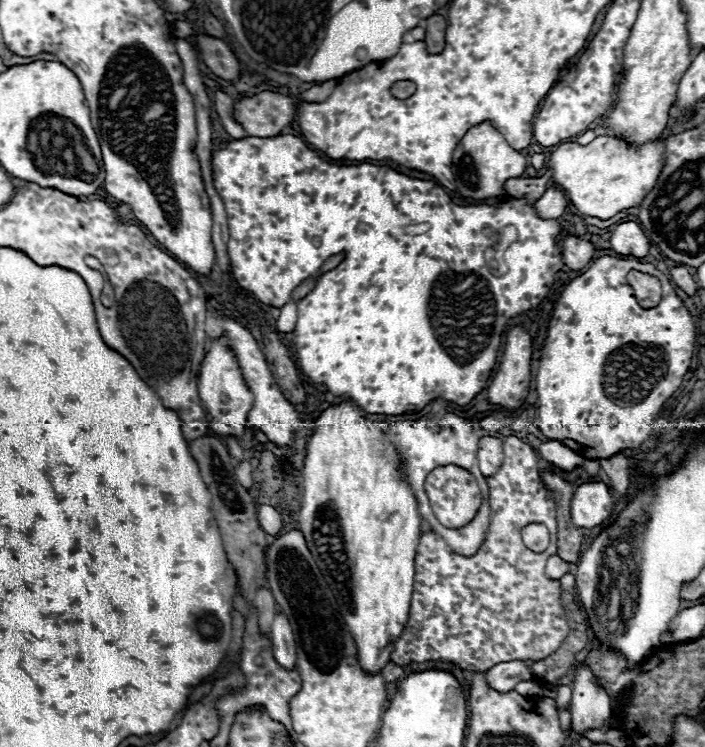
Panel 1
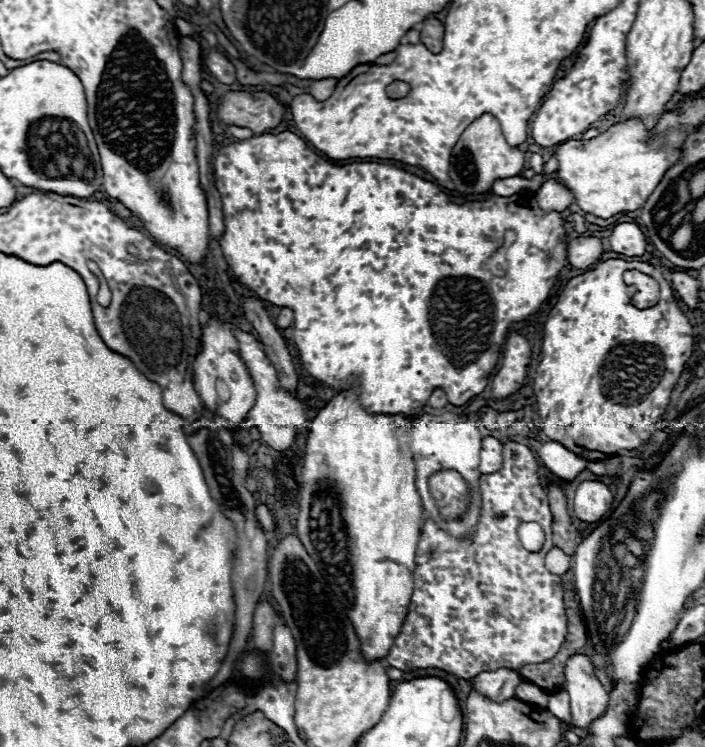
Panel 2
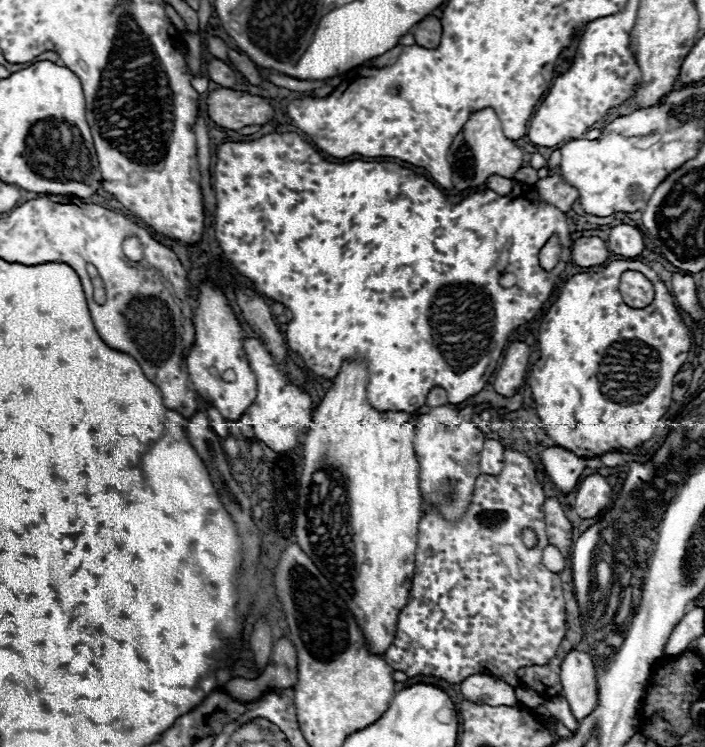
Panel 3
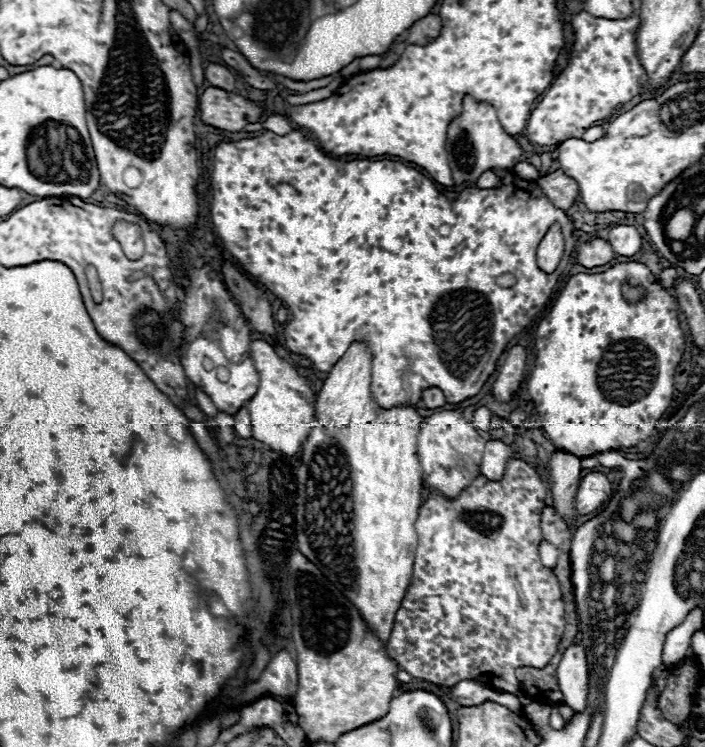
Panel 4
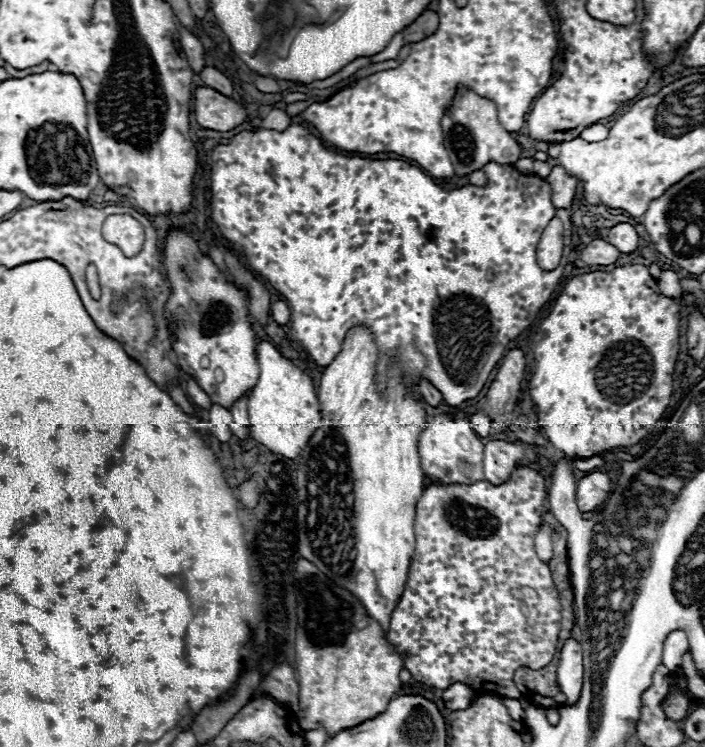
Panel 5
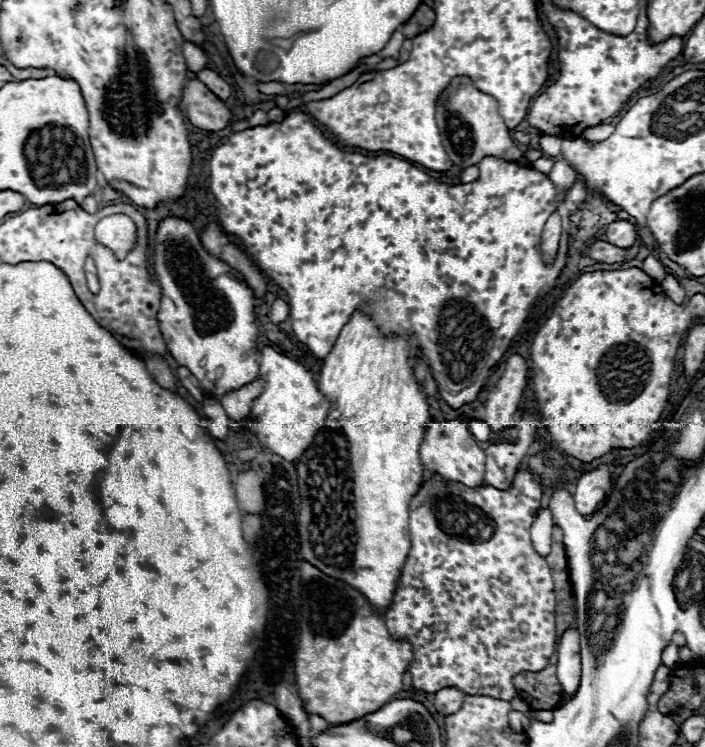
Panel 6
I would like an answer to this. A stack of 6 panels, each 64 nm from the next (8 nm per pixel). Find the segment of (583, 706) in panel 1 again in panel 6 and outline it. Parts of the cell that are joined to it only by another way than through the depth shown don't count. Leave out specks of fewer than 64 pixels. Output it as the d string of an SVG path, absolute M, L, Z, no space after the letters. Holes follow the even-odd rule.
M568 628L558 644L558 682L566 696L574 696L580 686L582 662L580 662L580 640L574 628Z

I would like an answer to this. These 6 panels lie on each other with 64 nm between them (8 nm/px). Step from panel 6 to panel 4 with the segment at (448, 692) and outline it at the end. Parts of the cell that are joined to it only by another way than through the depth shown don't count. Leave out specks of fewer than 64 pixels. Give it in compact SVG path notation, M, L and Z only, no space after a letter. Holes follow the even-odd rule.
M462 680L454 686L452 690L452 698L460 704L460 706L476 706L476 704L484 704L484 702L496 702L502 704L506 708L510 708L512 712L520 712L522 704L520 700L510 694L510 692L502 692L498 688L492 688L488 684L476 682L476 680Z

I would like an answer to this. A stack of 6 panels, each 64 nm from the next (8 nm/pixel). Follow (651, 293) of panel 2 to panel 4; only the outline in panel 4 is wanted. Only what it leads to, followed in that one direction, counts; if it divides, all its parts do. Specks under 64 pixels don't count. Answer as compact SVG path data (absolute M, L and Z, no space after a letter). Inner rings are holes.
M622 286L622 294L626 296L626 300L630 300L630 302L638 302L638 300L642 300L644 296L646 296L646 290L644 288L640 288L640 286Z

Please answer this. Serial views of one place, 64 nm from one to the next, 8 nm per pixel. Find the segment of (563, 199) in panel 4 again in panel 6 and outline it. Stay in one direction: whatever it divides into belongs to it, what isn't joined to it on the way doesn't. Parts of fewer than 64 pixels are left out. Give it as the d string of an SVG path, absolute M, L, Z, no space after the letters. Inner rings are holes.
M556 162L554 168L552 168L552 172L548 174L548 178L552 180L552 184L554 184L558 190L566 192L566 190L572 188L574 180L578 178L578 174L576 174L566 162Z

